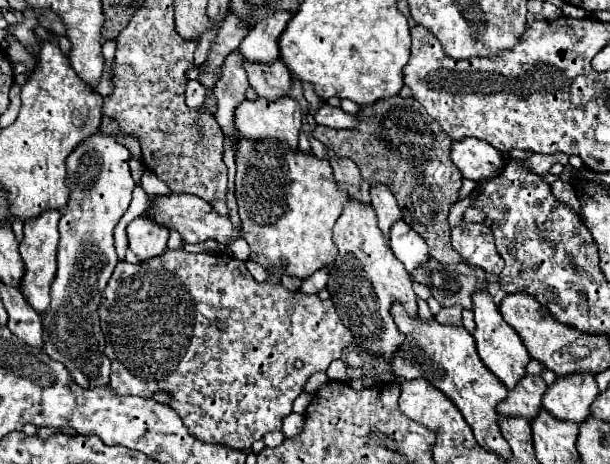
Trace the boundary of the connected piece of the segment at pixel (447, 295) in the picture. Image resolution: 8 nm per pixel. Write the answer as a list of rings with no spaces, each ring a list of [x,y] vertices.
[[[428,257],[426,263],[416,267],[410,279],[426,285],[442,307],[462,305],[464,309],[472,309],[472,291],[488,287],[480,267],[476,269],[466,263],[442,265],[434,257]]]

